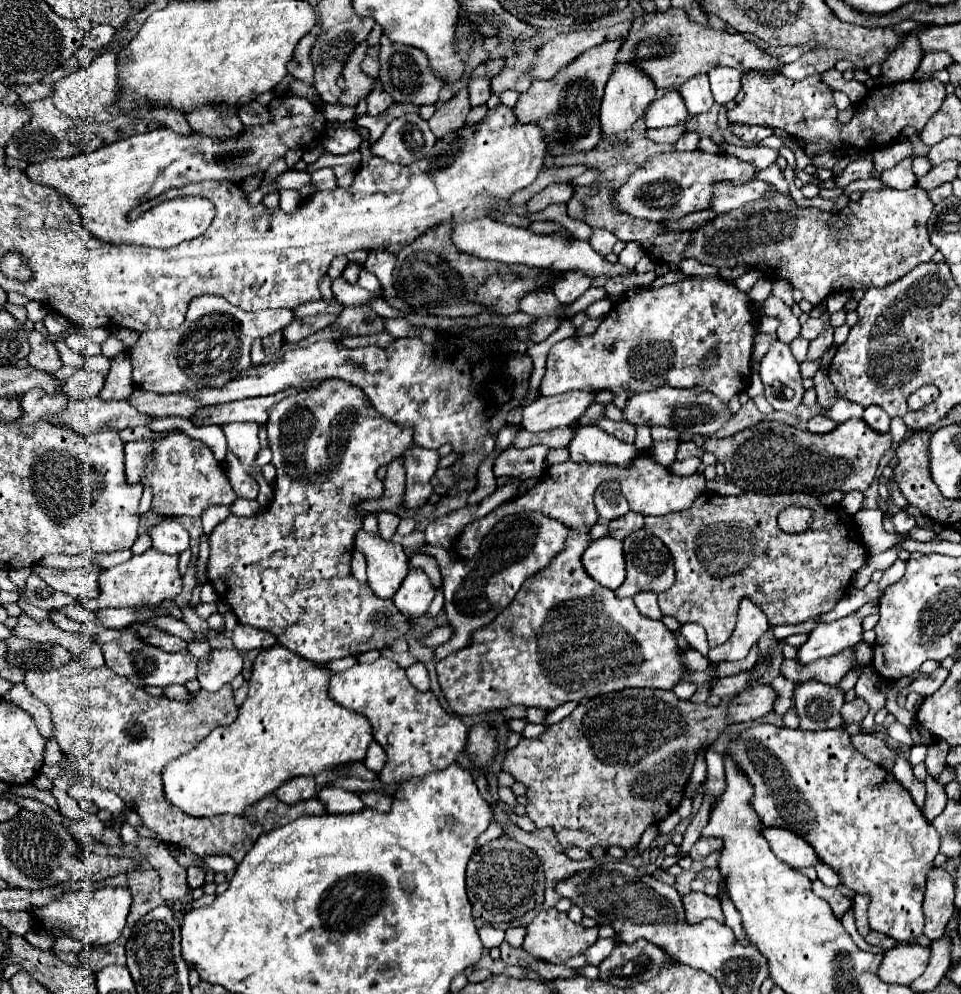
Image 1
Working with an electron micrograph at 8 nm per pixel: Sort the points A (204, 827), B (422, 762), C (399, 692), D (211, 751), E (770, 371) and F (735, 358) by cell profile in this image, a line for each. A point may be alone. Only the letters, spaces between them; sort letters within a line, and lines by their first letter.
A
B C
D
E
F

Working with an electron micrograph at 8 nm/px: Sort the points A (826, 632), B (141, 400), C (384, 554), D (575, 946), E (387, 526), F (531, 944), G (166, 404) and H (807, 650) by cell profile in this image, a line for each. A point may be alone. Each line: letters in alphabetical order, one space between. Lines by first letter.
A H
B G
C
D F
E

